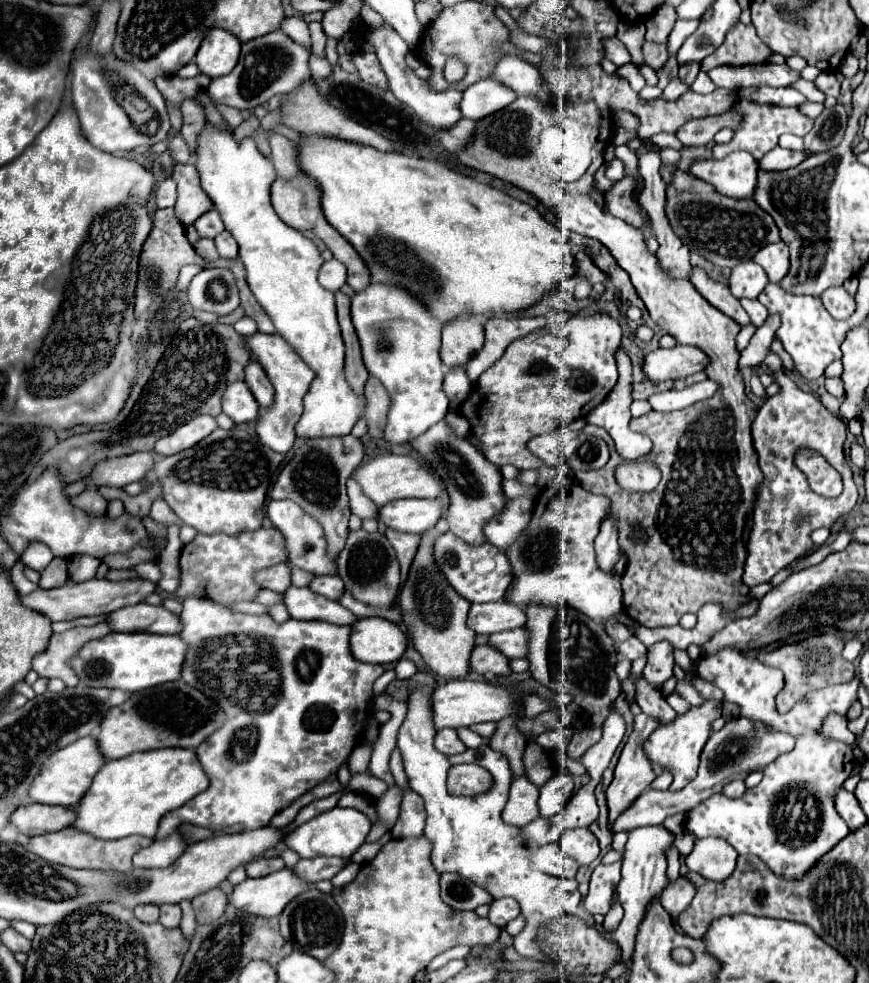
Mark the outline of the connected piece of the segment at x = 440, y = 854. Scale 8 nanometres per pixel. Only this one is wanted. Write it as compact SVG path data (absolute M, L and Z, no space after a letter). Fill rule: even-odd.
M416 688L410 694L408 714L398 732L398 748L404 760L408 784L416 794L422 796L426 806L428 816L424 836L428 836L428 840L434 844L432 864L440 874L454 872L476 882L478 886L484 886L484 890L488 890L494 898L514 898L520 904L522 916L526 918L524 930L514 938L514 948L520 956L538 958L540 948L534 938L542 922L554 920L566 912L576 914L588 925L594 926L592 916L583 906L582 896L578 892L578 882L536 872L530 862L530 844L526 844L524 830L504 824L500 814L506 806L508 786L512 782L512 770L504 754L492 750L490 746L482 746L476 750L468 750L468 754L444 756L434 748L436 730L428 726L428 694L432 694L432 688ZM454 764L478 764L490 770L494 786L480 796L450 796L446 792L446 774ZM486 884L494 884L494 890L490 890L490 886L486 888Z

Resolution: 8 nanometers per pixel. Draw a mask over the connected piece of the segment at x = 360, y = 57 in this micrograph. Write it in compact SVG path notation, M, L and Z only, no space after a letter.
M352 52L352 62L362 76L364 82L372 82L374 86L384 86L388 88L388 80L384 78L384 70L374 54L364 54L364 52Z

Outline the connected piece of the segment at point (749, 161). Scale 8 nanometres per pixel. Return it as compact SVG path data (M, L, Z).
M732 152L722 160L696 160L690 166L690 172L700 180L712 182L720 194L750 198L756 186L758 162L752 158L752 154Z

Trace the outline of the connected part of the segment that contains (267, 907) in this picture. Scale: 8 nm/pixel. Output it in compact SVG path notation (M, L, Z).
M284 868L276 874L252 880L246 878L244 882L236 884L232 894L228 896L228 904L242 914L274 918L286 908L292 898L296 898L296 894L304 890L308 890L308 886L296 880L290 868Z

